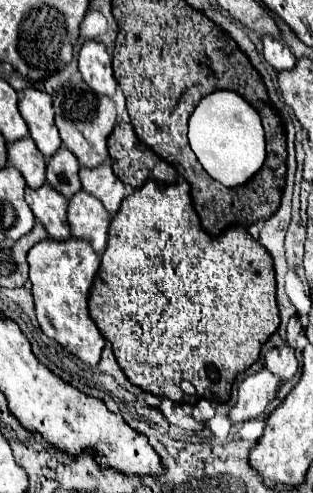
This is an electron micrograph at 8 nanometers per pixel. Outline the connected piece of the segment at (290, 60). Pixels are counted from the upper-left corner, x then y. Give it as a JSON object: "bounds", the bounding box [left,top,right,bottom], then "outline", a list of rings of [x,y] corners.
{"bounds":[264,37,296,71],"outline":[[[264,37],[264,59],[268,61],[268,65],[274,67],[274,71],[290,71],[296,65],[296,57],[292,55],[292,51],[288,49],[288,45],[274,41],[272,37]]]}

